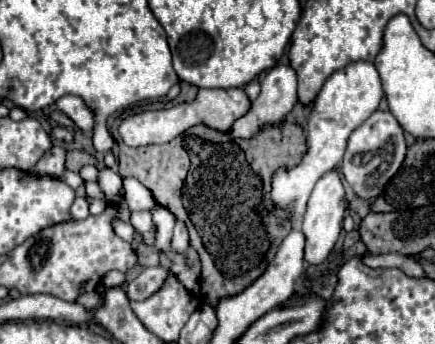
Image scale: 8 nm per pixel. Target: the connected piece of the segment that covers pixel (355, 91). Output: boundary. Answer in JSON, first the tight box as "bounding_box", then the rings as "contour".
{"bounding_box":[271,62,383,222],"contour":[[[371,62],[349,64],[341,72],[329,76],[309,112],[309,122],[305,128],[307,150],[301,162],[295,164],[293,168],[281,166],[271,176],[271,200],[275,202],[273,214],[281,222],[299,220],[305,214],[305,206],[315,182],[341,162],[349,134],[377,110],[381,98],[383,98],[381,78]]]}

